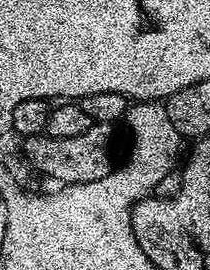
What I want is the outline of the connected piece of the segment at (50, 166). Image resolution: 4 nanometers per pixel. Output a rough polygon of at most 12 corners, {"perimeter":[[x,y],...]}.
{"perimeter":[[93,122],[67,140],[23,139],[24,158],[56,184],[102,180],[117,127]]}

